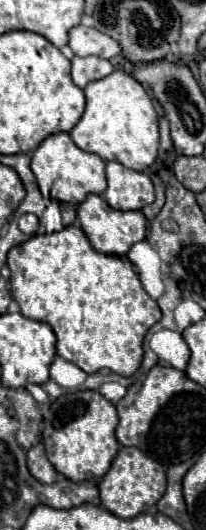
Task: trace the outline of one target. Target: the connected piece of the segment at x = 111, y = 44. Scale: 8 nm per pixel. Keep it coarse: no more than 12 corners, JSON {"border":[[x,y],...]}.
{"border":[[72,27],[68,47],[78,57],[112,59],[122,53],[94,27]]}

